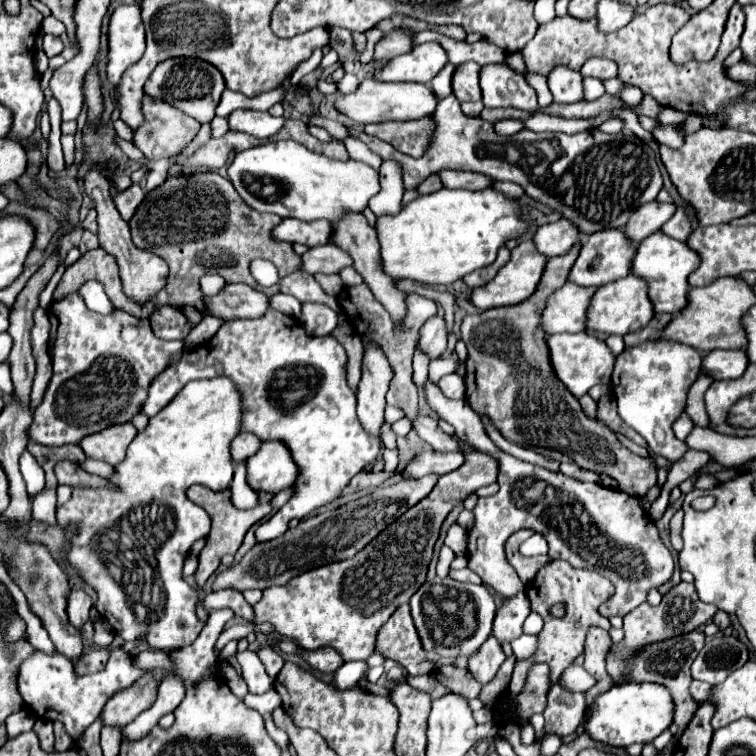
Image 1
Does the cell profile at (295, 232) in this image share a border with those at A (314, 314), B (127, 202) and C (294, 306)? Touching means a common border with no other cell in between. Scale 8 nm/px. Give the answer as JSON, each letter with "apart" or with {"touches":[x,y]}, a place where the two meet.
{"A":"apart","B":"apart","C":"apart"}

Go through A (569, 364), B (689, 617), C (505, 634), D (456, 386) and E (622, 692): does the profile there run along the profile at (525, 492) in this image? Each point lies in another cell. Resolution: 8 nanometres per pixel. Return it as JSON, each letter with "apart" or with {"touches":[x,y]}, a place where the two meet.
{"A":"apart","B":{"touches":[633,608]},"C":{"touches":[514,595]},"D":{"touches":[446,395]},"E":"apart"}

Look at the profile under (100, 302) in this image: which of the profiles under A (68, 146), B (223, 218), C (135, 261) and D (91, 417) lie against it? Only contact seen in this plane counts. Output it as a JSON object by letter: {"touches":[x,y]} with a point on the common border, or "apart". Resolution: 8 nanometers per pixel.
{"A":"apart","B":{"touches":[101,285]},"C":"apart","D":{"touches":[92,309]}}

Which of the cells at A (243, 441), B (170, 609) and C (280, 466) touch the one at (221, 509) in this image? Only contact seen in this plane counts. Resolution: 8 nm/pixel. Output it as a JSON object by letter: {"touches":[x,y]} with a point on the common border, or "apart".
{"A":"apart","B":{"touches":[200,505]},"C":{"touches":[264,492]}}

